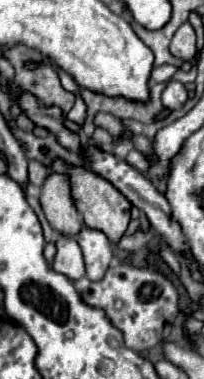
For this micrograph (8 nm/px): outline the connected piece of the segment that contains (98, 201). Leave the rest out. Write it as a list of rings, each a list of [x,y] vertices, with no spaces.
[[[55,160],[51,164],[51,170],[67,170],[67,174],[75,178],[75,206],[79,206],[79,212],[83,214],[87,226],[103,230],[111,242],[117,242],[125,234],[125,228],[131,220],[131,202],[127,202],[127,198],[123,198],[123,194],[115,190],[115,186],[111,186],[105,178],[83,166],[67,166],[61,160]]]

